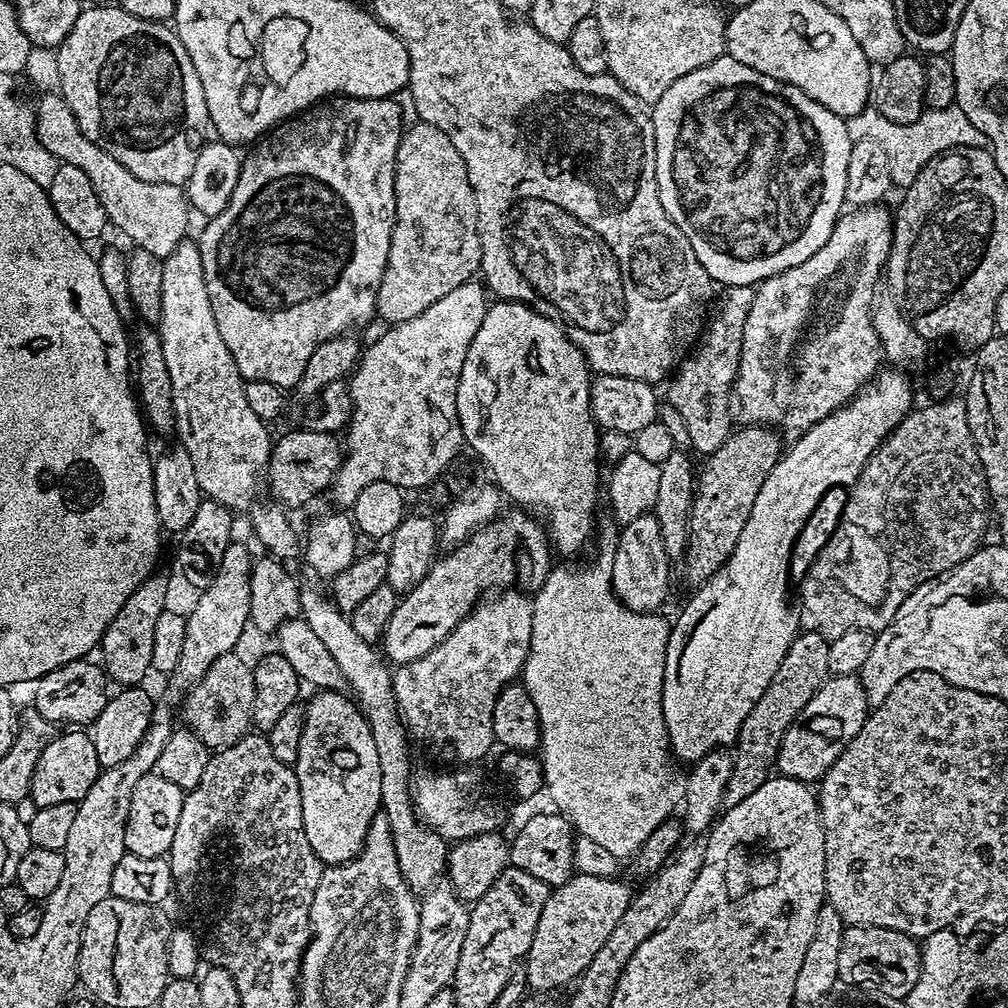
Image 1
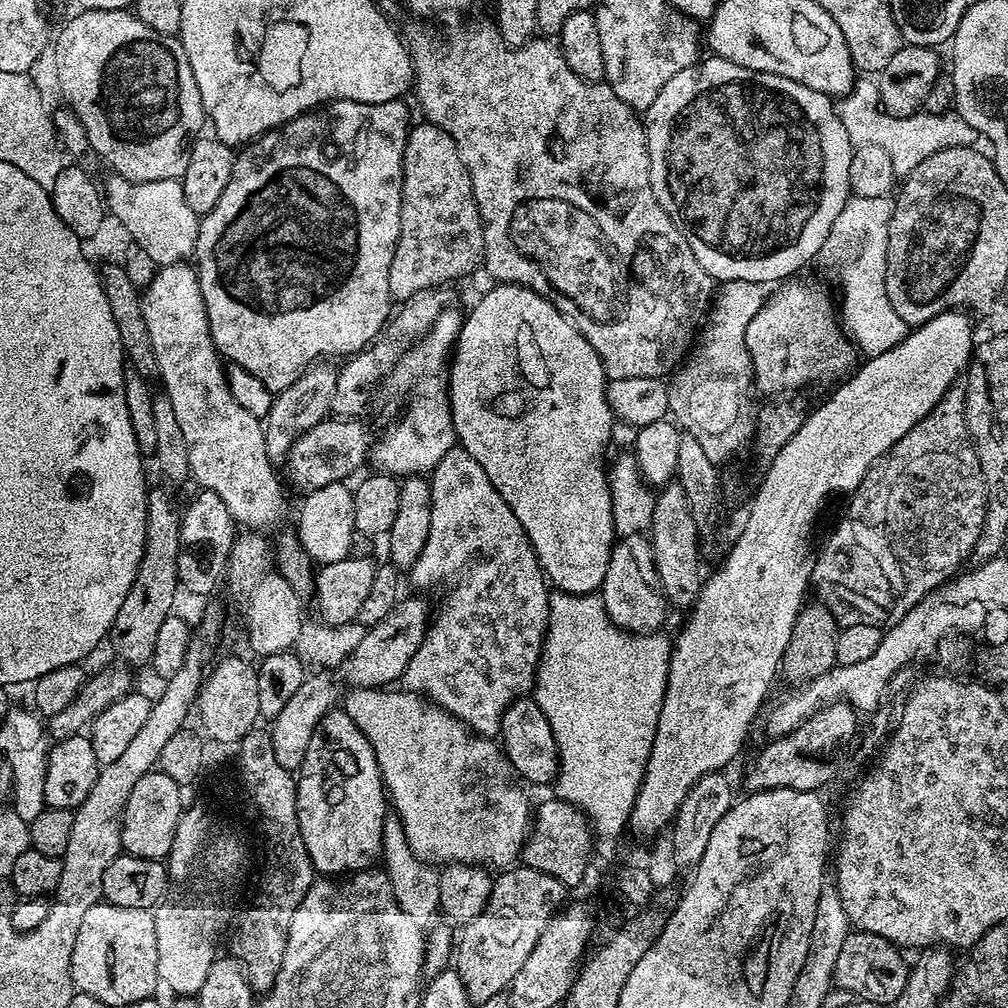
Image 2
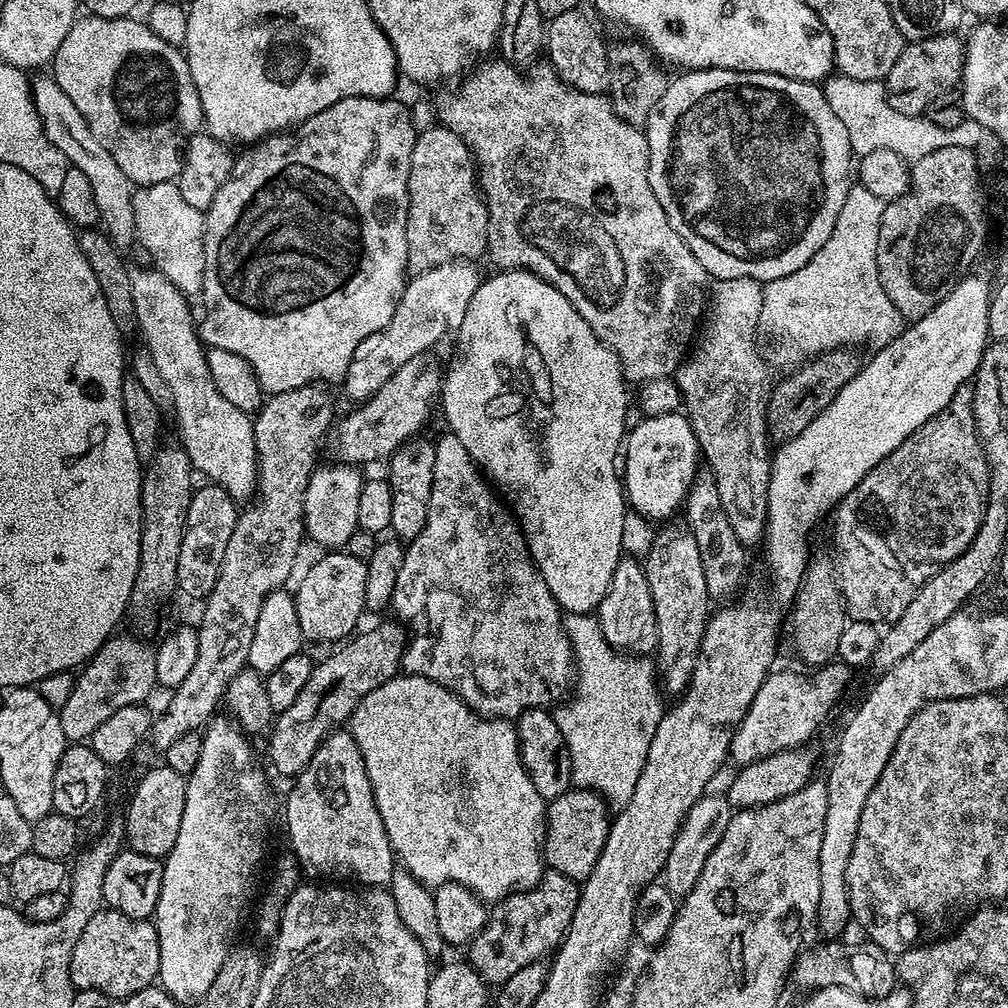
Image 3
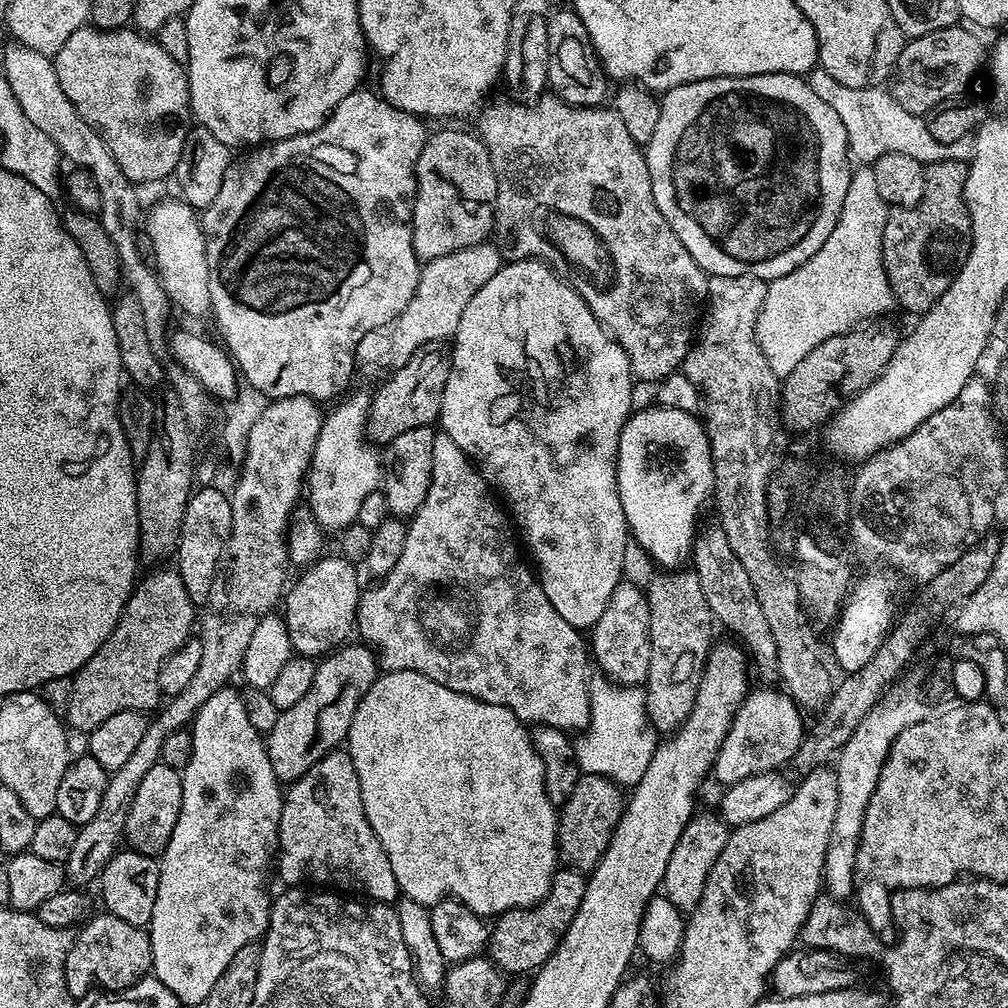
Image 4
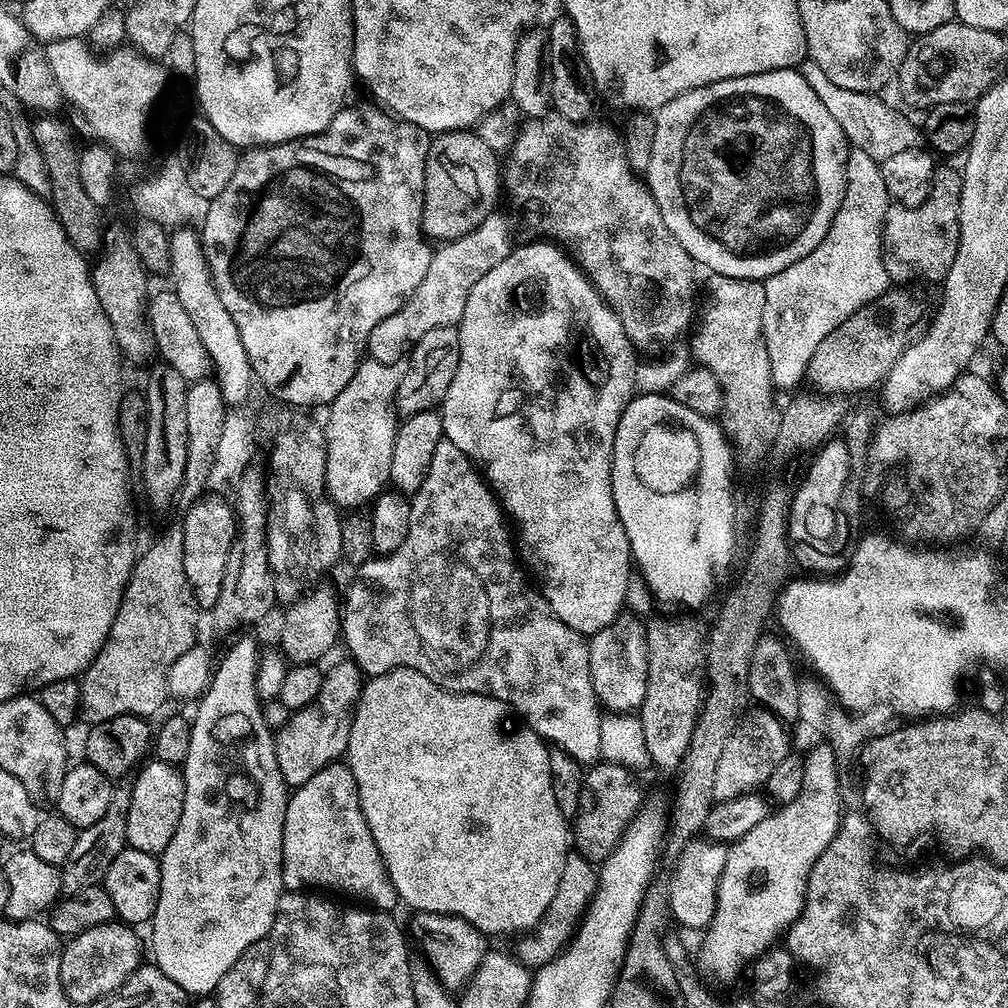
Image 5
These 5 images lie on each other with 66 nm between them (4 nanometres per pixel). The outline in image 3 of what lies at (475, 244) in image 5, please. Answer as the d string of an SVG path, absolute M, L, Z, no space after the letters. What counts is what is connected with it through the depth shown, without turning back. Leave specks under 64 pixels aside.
M451 260L442 266L417 272L405 283L394 318L390 318L382 330L370 334L370 338L362 338L358 350L354 350L354 358L342 381L342 389L353 400L353 405L359 406L378 394L378 390L382 390L382 386L386 386L410 358L432 352L447 332L459 330L462 318L466 318L466 306L470 306L470 298L474 298L474 290L478 290L482 279L482 273L476 267L470 260Z

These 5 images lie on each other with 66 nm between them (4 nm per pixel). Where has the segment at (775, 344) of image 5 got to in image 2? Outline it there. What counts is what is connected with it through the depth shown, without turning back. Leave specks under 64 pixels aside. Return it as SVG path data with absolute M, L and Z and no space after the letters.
M849 195L828 235L826 256L840 263L840 288L844 291L842 324L865 357L886 354L886 350L902 343L910 331L910 325L898 318L886 294L888 223L893 203L891 195L882 198Z

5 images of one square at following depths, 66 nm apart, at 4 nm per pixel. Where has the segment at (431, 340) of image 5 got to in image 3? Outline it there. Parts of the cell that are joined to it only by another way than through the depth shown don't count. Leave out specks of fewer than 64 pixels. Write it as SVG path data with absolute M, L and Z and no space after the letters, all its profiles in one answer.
M423 352L410 358L410 362L394 373L378 394L353 407L353 412L346 413L341 420L339 417L334 428L339 463L361 466L372 464L375 460L387 461L393 452L419 433L416 431L427 422L432 403L437 403L442 391L442 364L440 368L434 357L432 352Z

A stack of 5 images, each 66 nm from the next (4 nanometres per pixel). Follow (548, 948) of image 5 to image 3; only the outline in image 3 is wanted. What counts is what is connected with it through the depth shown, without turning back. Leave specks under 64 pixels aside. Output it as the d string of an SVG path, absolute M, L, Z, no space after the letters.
M545 870L534 887L526 892L514 892L491 905L484 929L467 945L467 963L489 986L502 986L522 966L530 966L541 959L544 951L555 949L568 933L574 910L578 906L581 885L575 880Z

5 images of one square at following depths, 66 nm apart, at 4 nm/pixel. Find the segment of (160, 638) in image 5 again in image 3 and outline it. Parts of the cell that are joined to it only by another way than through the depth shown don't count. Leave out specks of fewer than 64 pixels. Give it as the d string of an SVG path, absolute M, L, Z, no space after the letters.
M121 634L109 637L107 642L99 648L91 660L79 671L75 682L74 690L66 700L64 707L58 710L58 718L62 724L62 732L65 741L79 743L87 741L111 714L122 709L124 706L145 703L152 690L157 687L155 647L146 644L144 641L132 636L120 636Z

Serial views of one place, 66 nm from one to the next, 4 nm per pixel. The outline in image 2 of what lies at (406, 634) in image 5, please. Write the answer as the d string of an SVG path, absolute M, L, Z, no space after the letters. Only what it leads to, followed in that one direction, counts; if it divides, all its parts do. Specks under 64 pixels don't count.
M457 446L438 462L438 466L430 473L432 485L432 509L430 510L430 538L426 538L426 546L418 554L418 558L412 563L410 575L412 584L416 588L436 588L439 584L448 587L448 593L444 596L444 605L441 606L441 616L429 627L428 635L424 637L422 646L410 658L402 677L402 684L409 692L419 692L439 708L444 708L452 716L456 716L460 723L467 724L478 736L496 738L500 735L500 723L502 714L514 703L516 699L529 695L533 691L536 682L536 668L540 664L540 655L544 649L544 635L548 633L548 602L550 599L550 585L545 577L544 571L540 569L538 558L532 549L532 543L528 535L522 530L518 518L514 518L514 510L506 506L502 494L486 478L486 470L478 466L478 462L469 452Z

